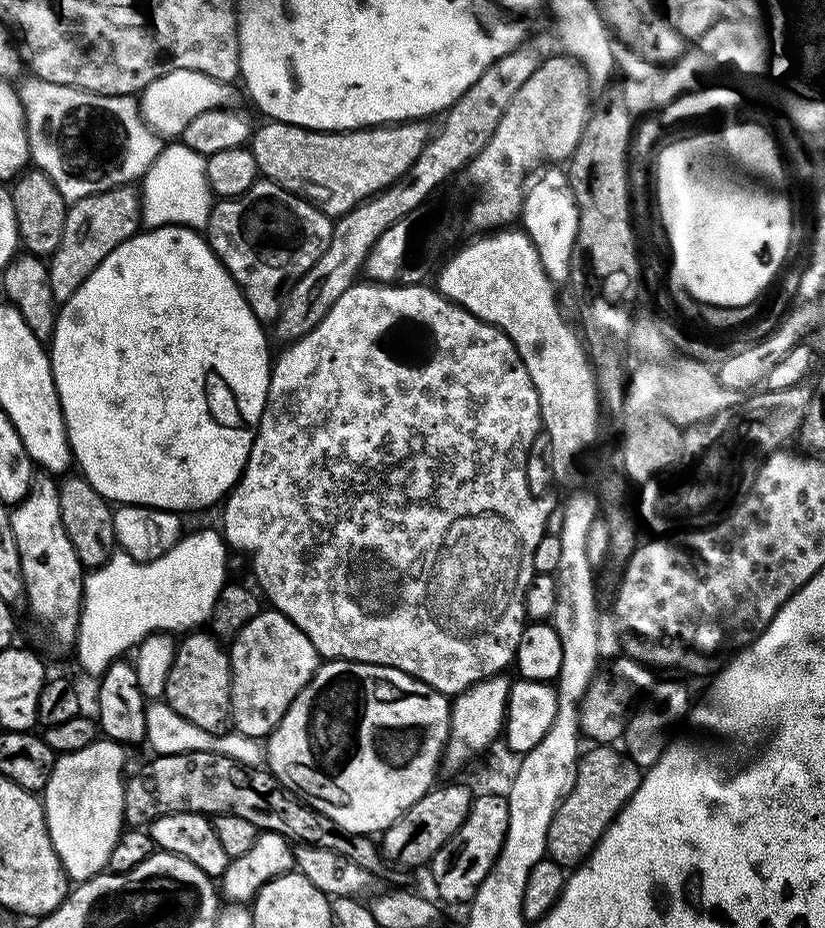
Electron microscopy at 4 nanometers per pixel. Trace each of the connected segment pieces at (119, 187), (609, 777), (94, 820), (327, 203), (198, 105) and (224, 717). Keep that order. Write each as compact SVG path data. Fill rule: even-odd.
M117 184L115 187L102 192L87 195L86 198L78 199L67 207L64 228L60 242L51 254L48 262L48 273L50 274L51 293L57 305L67 303L74 294L74 290L85 281L116 247L123 245L124 241L131 239L140 228L140 205L139 193L130 184Z
M592 746L585 756L583 753L576 761L571 777L572 789L569 792L567 789L561 795L548 827L546 856L556 864L576 866L587 858L601 834L616 819L616 813L624 807L640 784L641 765L634 763L619 747L614 747Z
M99 738L76 750L60 753L53 759L44 787L40 794L44 812L44 824L51 840L52 849L69 879L80 883L103 871L108 864L110 851L124 831L124 774L127 749L120 741Z
M423 119L385 124L374 128L353 128L351 132L316 132L312 128L299 128L283 124L281 120L268 120L250 136L254 162L258 162L260 176L272 180L287 192L312 201L320 211L330 217L346 214L356 204L361 204L386 188L391 188L410 170L410 166L422 154L428 144L430 128Z
M174 70L165 76L159 76L146 85L139 93L140 115L162 138L183 137L186 126L198 114L211 108L222 108L233 103L232 87L228 82L221 82L194 70Z
M192 630L185 636L188 637L184 641L179 641L173 664L169 668L163 699L175 712L182 714L182 718L194 722L194 726L207 732L221 731L230 720L230 682L232 681L232 667L228 661L225 645L208 630Z

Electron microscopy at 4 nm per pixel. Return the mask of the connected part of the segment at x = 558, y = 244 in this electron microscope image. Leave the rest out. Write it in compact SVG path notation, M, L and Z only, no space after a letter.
M558 166L547 167L543 172L545 173L537 182L533 185L531 183L525 191L520 222L523 231L538 250L543 269L553 283L560 284L568 276L568 266L571 263L572 246L576 244L580 215L572 188L569 186L567 173Z

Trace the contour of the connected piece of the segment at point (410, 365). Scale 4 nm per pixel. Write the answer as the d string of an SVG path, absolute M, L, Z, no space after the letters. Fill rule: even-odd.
M353 282L341 297L328 310L326 310L323 318L313 325L304 336L298 336L291 341L280 352L280 357L275 357L274 363L270 368L268 378L268 397L264 403L260 414L260 422L255 425L254 435L252 437L252 449L250 454L244 461L244 470L239 473L236 485L230 489L227 496L223 497L222 509L224 513L220 516L219 527L222 529L225 544L229 549L240 552L249 552L252 555L252 572L256 575L256 580L260 583L259 591L266 597L275 611L280 612L286 618L290 618L290 622L294 622L296 626L301 628L310 638L310 642L314 642L314 650L317 657L324 660L357 660L363 664L377 664L378 666L390 666L394 670L402 670L406 674L410 674L414 678L418 678L422 682L426 682L426 686L430 686L434 690L438 690L444 696L449 698L456 697L460 692L466 691L472 684L476 684L480 680L484 680L490 676L503 673L504 667L513 663L516 655L516 648L520 644L520 635L526 623L524 615L524 595L526 594L526 586L532 580L534 575L534 550L538 546L541 536L545 535L544 515L547 514L546 505L538 502L532 497L532 492L528 489L528 476L524 473L524 451L532 444L536 432L541 431L540 422L540 403L538 402L538 394L534 390L534 384L530 382L530 374L526 374L526 366L522 362L522 358L518 354L518 350L514 346L514 342L510 342L510 338L506 338L506 334L502 334L502 330L498 330L493 324L488 324L484 320L479 320L474 314L470 314L465 308L460 308L457 304L441 296L435 287L426 286L427 283L405 284L397 282L395 284L377 284L375 282ZM482 512L500 512L500 516L494 516L498 522L502 522L496 530L494 526L490 528L480 528L480 530L488 530L488 540L496 538L498 534L502 534L500 540L506 540L504 544L514 542L514 566L510 562L504 564L504 554L496 554L496 552L478 552L480 542L470 542L470 536L466 536L466 524L468 528L472 526L480 526L480 518L484 518Z

